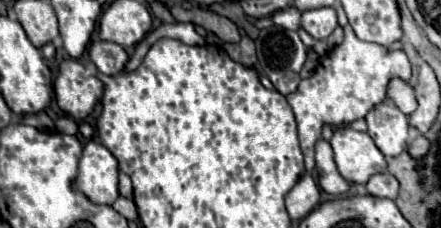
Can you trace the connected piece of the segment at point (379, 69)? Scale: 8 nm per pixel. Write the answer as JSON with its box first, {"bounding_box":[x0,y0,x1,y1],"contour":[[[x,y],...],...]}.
{"bounding_box":[288,25,410,173],"contour":[[[346,25],[344,41],[322,55],[314,73],[308,79],[300,81],[298,93],[292,93],[288,97],[298,123],[298,139],[306,161],[306,173],[314,169],[314,145],[320,139],[324,123],[332,127],[344,127],[356,119],[364,119],[374,105],[386,99],[386,87],[392,77],[400,77],[404,81],[410,79],[410,61],[406,53],[386,51],[386,47],[378,43],[360,41],[358,37],[354,37],[350,25]]]}

